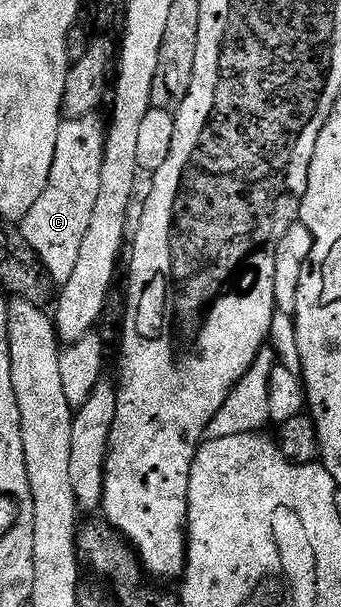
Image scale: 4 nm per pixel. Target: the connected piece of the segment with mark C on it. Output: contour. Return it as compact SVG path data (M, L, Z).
M96 114L77 116L61 123L50 182L42 198L38 198L38 202L22 221L29 246L38 255L44 256L45 262L52 267L53 274L61 278L72 274L82 238L86 238L86 230L94 214L94 202L98 202L98 190L102 186L106 124L98 117Z

